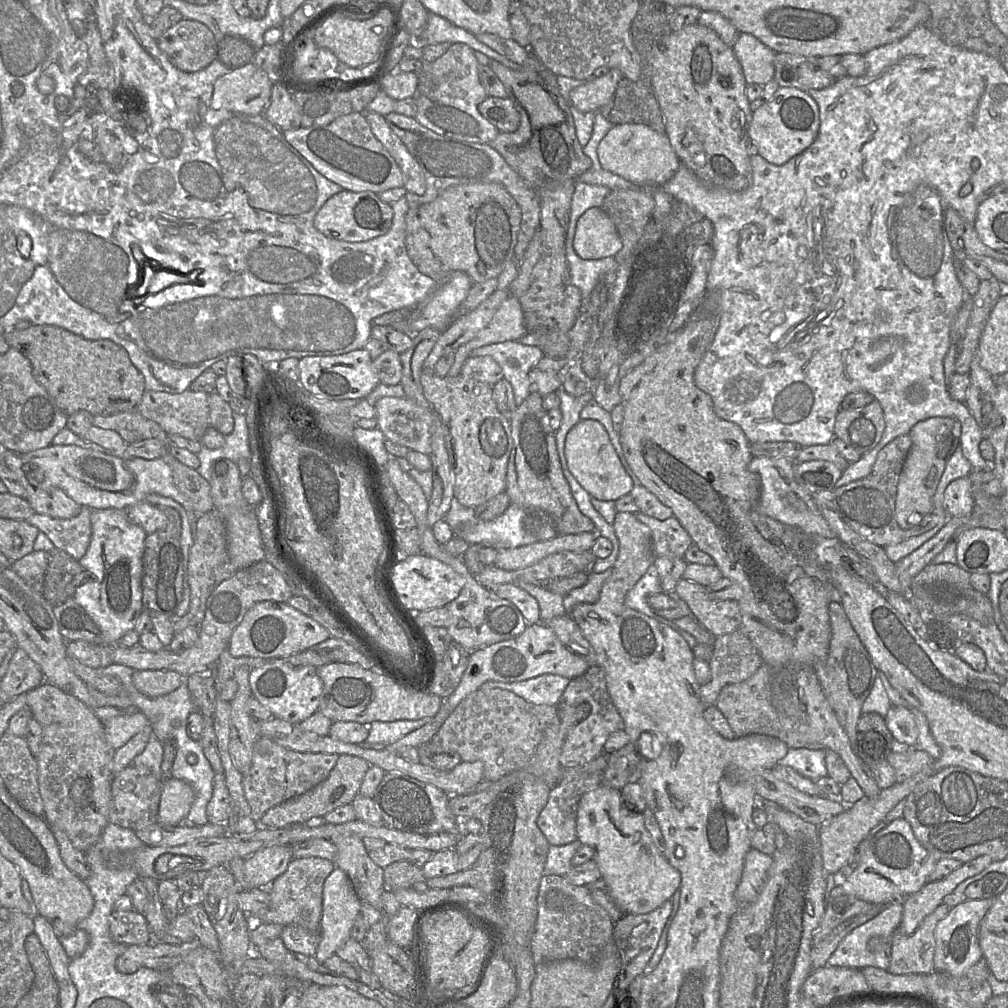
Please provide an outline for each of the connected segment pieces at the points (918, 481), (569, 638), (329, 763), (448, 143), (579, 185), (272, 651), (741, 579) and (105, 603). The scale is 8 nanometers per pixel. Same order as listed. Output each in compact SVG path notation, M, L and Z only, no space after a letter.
M931 417L916 423L908 434L912 444L900 473L895 506L896 521L901 529L916 525L922 515L933 511L932 498L947 461L959 445L961 423L953 417Z
M564 615L538 623L542 623L552 630L561 644L572 655L584 660L589 667L597 665L597 657L594 649L583 637L579 627L571 617Z
M259 736L253 746L251 767L247 773L242 775L244 794L254 821L259 822L270 808L306 793L325 780L338 757L338 754L290 750L267 737Z
M395 111L385 118L392 131L417 161L426 179L424 194L406 193L409 208L429 203L453 186L488 182L500 184L513 197L521 212L520 229L514 247L514 259L520 263L531 239L539 229L540 201L537 190L530 187L489 144L472 143L457 137L439 135L422 126L414 117Z
M576 180L571 199L569 227L566 239L573 241L579 217L590 208L601 208L604 198L610 191L605 186L590 185Z
M261 601L255 603L233 630L227 649L233 657L278 659L302 652L327 640L329 632L310 616L287 603Z
M706 290L700 306L689 321L682 328L671 333L671 341L657 348L641 364L633 368L621 379L619 393L621 396L621 404L624 408L624 419L621 430L619 431L621 446L629 466L641 484L665 506L671 508L673 516L690 535L692 542L714 560L715 565L721 571L723 577L734 581L740 586L741 598L738 600L740 626L738 629L754 645L763 663L767 664L774 672L778 672L788 665L807 665L813 667L815 662L827 656L831 640L829 604L836 598L836 589L827 572L827 565L841 565L853 577L871 585L877 585L877 577L872 566L853 549L845 545L838 537L813 542L798 527L783 524L759 512L757 505L761 484L759 476L748 469L748 465L753 458L749 448L750 441L748 441L737 424L726 421L716 415L710 395L700 390L694 383L694 371L713 341L719 324L719 316L720 302L718 294L707 293Z
M92 509L91 540L80 565L88 572L88 579L72 596L104 635L105 644L118 644L120 638L134 630L143 611L142 569L145 530L128 519L128 509Z

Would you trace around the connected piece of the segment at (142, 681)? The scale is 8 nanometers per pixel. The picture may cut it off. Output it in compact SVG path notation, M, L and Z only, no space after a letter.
M172 670L134 671L132 682L142 694L155 698L171 693L183 682L184 677Z

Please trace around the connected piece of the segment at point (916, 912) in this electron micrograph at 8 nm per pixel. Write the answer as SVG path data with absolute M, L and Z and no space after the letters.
M983 855L961 865L945 878L927 882L921 890L903 899L903 914L897 932L903 935L913 934L922 921L943 902L943 899L964 880L975 876L993 862Z

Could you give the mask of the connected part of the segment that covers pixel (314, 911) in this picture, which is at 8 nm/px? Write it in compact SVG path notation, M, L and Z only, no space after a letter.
M293 858L286 871L272 882L268 893L270 902L263 916L249 917L249 930L253 922L265 922L287 925L298 925L310 932L320 932L322 915L323 884L335 868L334 862L319 858Z

